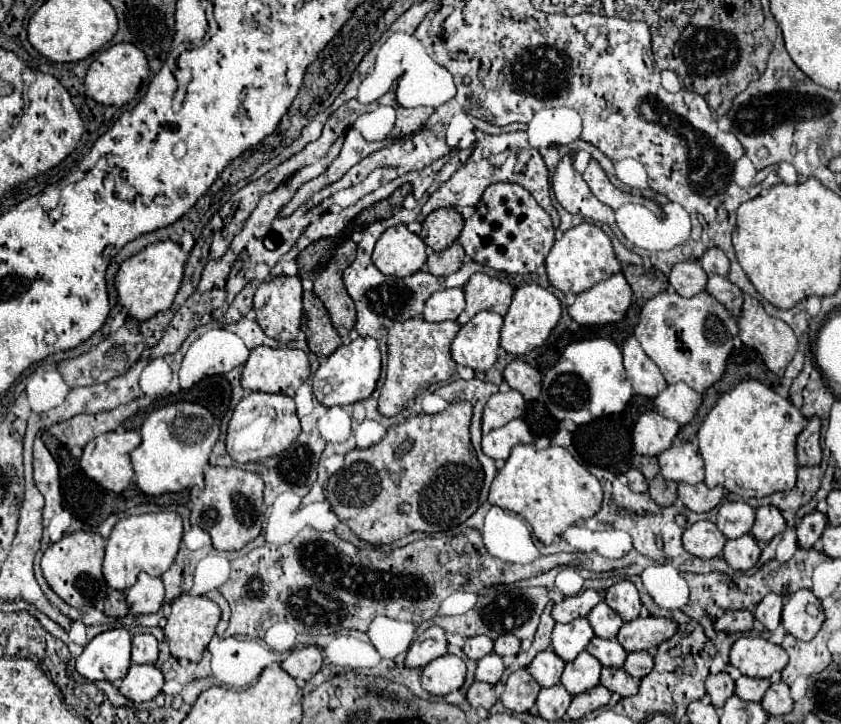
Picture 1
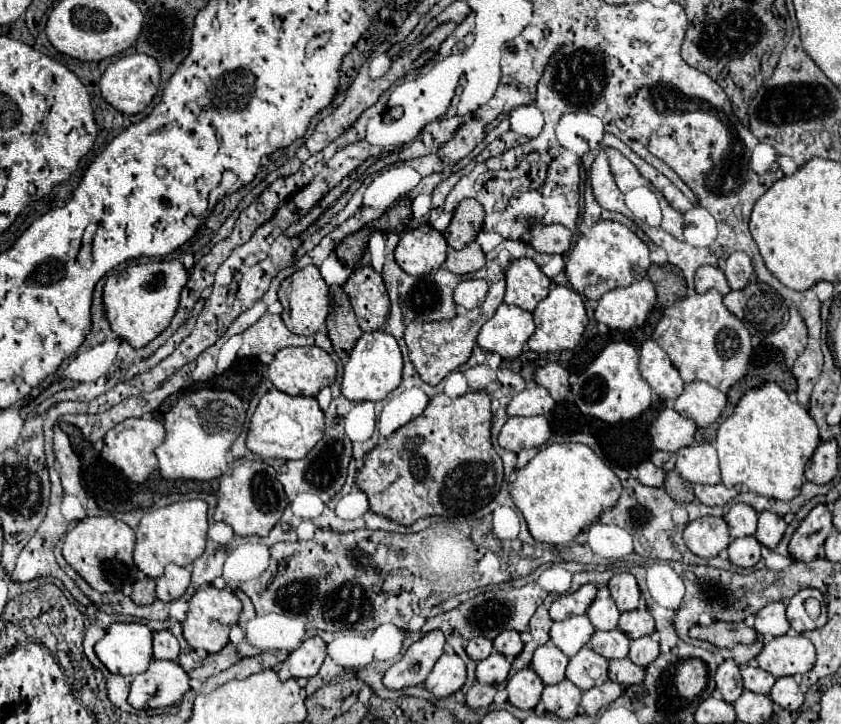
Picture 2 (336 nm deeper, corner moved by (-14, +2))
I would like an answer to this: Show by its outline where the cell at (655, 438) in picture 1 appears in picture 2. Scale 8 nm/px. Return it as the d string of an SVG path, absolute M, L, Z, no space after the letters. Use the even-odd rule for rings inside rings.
M667 407L659 413L655 423L651 425L651 441L655 449L661 451L679 451L687 445L691 445L693 435L699 425L695 425L691 419L681 417L675 409Z

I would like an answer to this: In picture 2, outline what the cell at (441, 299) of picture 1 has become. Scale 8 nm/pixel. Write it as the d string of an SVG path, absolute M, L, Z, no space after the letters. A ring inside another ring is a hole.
M463 279L455 289L455 303L463 309L475 309L485 301L487 289L485 279Z

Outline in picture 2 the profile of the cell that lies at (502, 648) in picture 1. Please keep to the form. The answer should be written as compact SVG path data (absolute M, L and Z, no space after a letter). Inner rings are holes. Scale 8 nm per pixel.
M501 631L495 637L493 647L497 653L501 653L505 657L517 657L523 651L523 641L517 631Z

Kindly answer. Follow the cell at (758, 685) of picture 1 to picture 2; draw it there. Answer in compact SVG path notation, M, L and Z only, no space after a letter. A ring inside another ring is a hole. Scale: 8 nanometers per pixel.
M755 663L741 667L741 677L743 677L745 689L749 689L749 691L753 691L753 693L761 693L761 695L769 695L771 687L773 687L775 681L777 681L775 675L763 671L763 669L757 667Z

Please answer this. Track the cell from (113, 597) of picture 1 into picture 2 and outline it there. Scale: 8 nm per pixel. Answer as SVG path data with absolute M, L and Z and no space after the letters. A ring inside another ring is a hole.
M143 577L133 585L131 601L139 605L151 605L155 601L155 581L151 577Z

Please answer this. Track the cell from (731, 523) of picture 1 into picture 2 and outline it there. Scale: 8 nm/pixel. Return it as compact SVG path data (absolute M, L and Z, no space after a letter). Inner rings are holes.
M735 503L729 513L725 515L725 521L729 525L729 531L731 531L731 537L737 539L737 537L749 537L749 535L755 535L755 529L757 529L757 517L759 513L747 505L747 503Z

